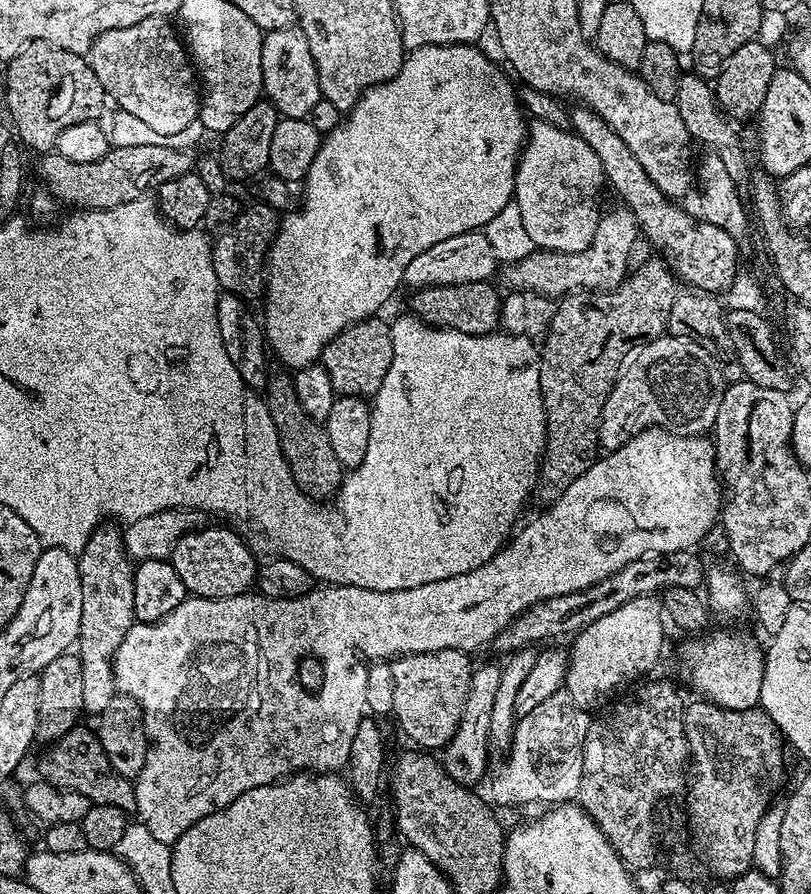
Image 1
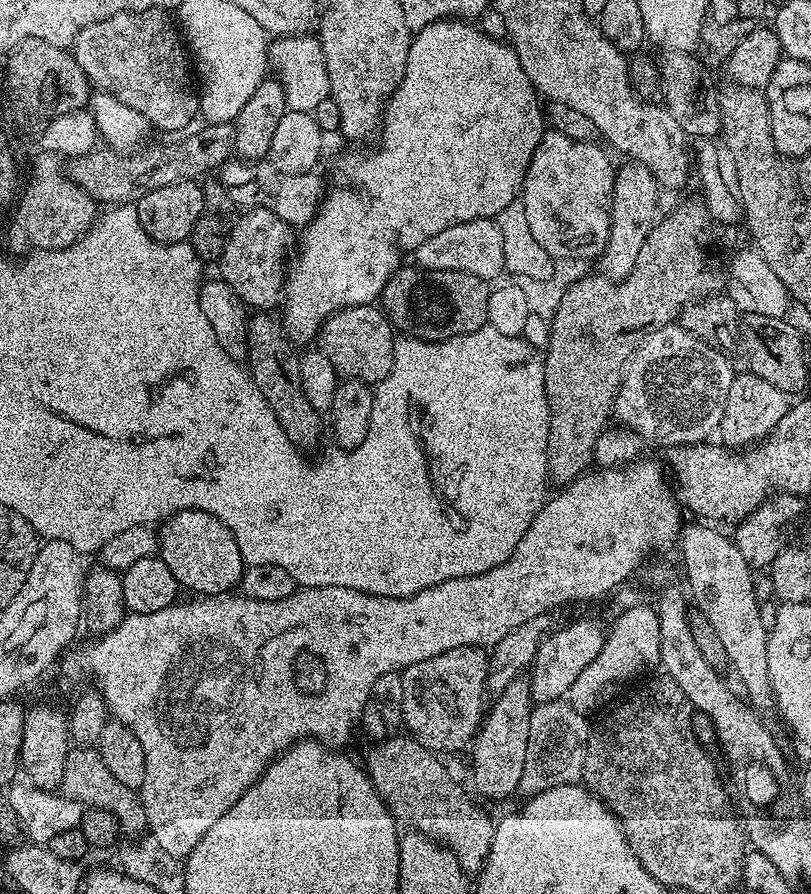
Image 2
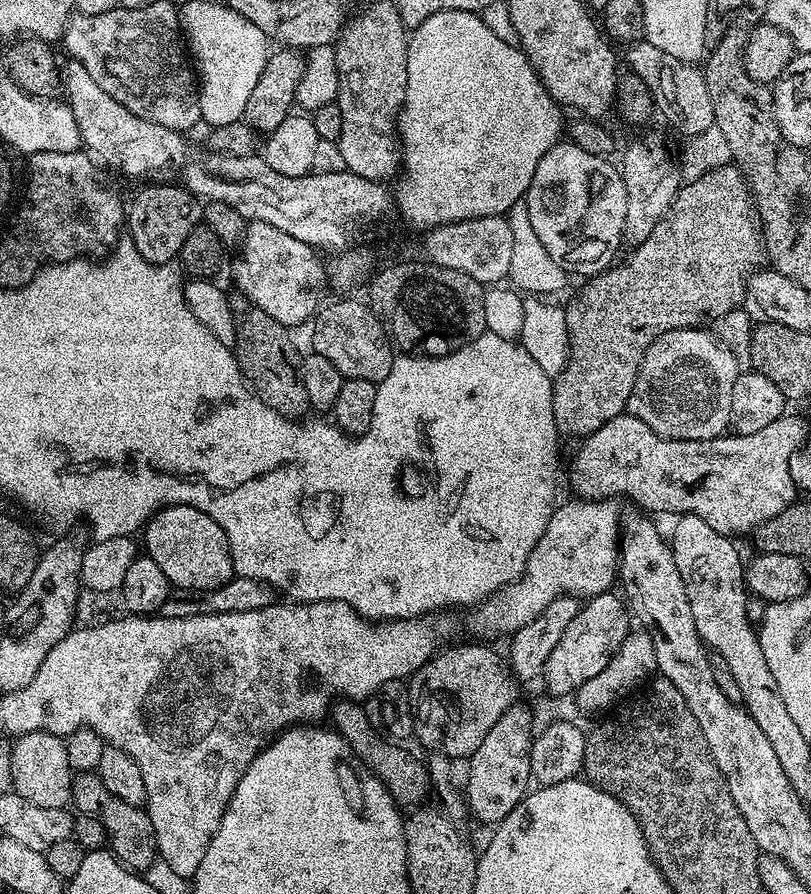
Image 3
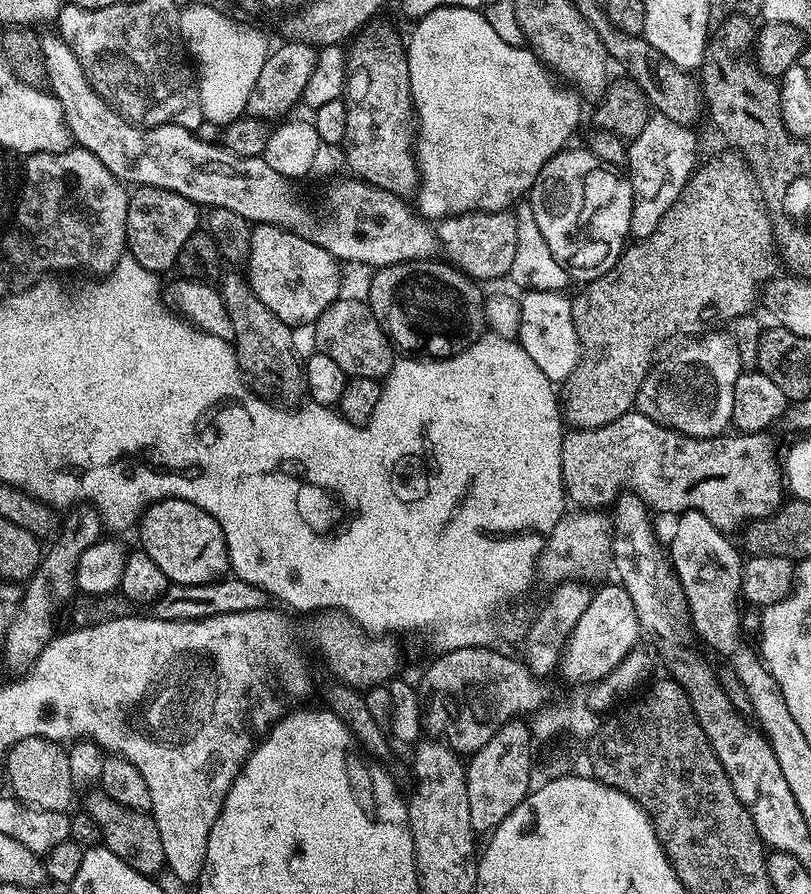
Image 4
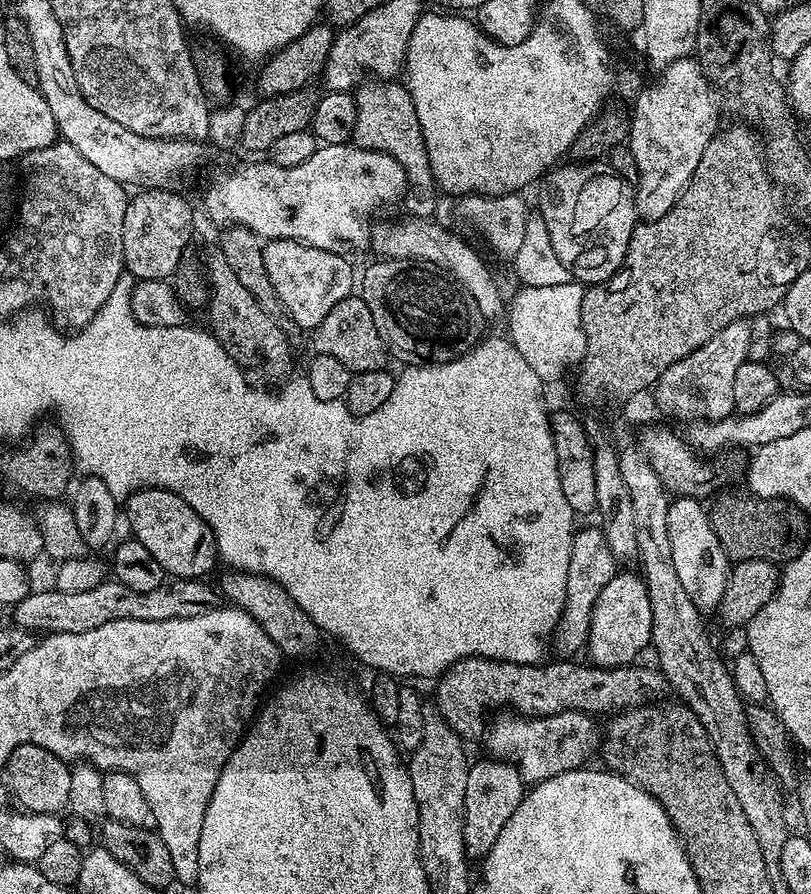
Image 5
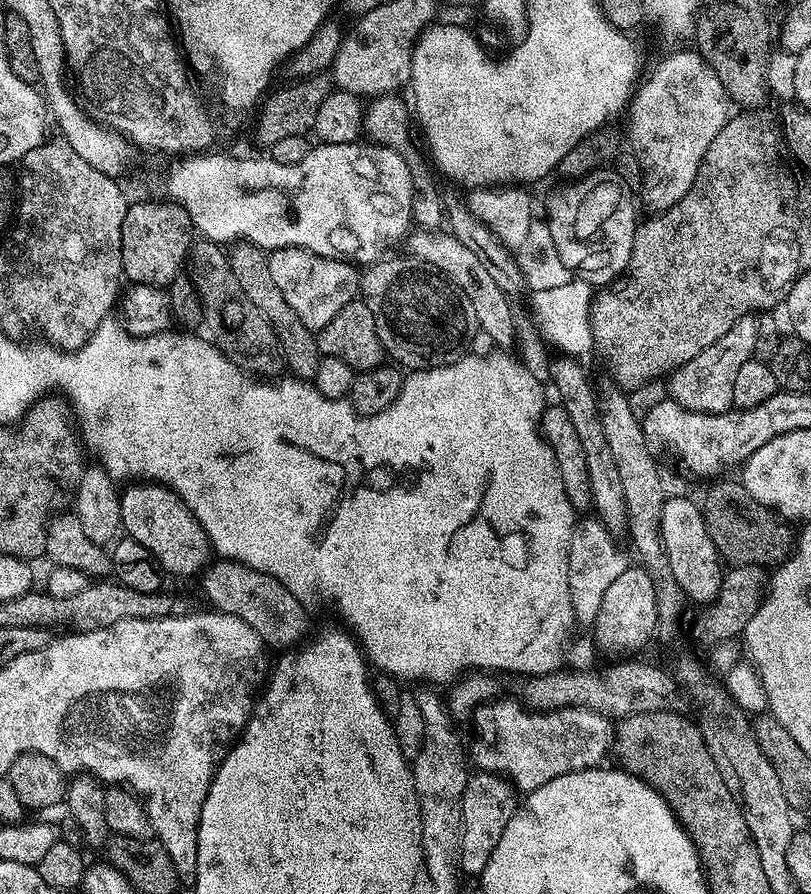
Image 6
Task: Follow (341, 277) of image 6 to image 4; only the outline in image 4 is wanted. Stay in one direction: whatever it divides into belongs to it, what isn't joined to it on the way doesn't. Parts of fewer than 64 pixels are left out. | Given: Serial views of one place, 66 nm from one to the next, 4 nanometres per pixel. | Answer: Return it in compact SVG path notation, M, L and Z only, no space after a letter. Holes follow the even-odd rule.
M256 224L252 234L252 247L250 263L252 262L252 276L250 275L254 294L258 294L260 301L270 309L270 311L282 318L290 326L296 324L315 325L317 318L334 303L341 299L340 292L340 268L341 261L330 255L322 246L318 246L311 238L301 238L291 230L281 231L274 224ZM288 248L288 264L280 264L280 251Z

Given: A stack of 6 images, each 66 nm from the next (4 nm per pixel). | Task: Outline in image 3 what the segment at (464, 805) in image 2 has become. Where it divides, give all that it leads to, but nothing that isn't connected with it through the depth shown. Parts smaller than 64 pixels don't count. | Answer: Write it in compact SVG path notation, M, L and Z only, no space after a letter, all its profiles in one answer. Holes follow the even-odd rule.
M352 702L347 706L349 707L348 712L333 711L331 713L330 720L333 720L331 723L334 725L335 731L343 735L344 741L351 746L352 753L364 761L370 771L374 772L376 777L388 787L388 792L396 799L397 805L419 805L425 799L423 796L427 792L429 795L430 792L430 777L427 767L421 761L419 764L399 743L389 742L387 739L385 739L386 741L379 740L376 737L377 729L367 722L363 703Z

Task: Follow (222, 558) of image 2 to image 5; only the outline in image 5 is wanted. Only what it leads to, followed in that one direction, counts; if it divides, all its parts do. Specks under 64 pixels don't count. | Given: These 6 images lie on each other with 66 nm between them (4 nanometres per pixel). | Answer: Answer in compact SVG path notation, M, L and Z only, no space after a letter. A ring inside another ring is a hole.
M143 488L127 497L126 504L128 524L132 527L131 535L142 542L142 546L146 546L150 554L154 554L158 566L162 566L169 577L182 580L204 578L218 564L212 527L178 494L161 488Z

